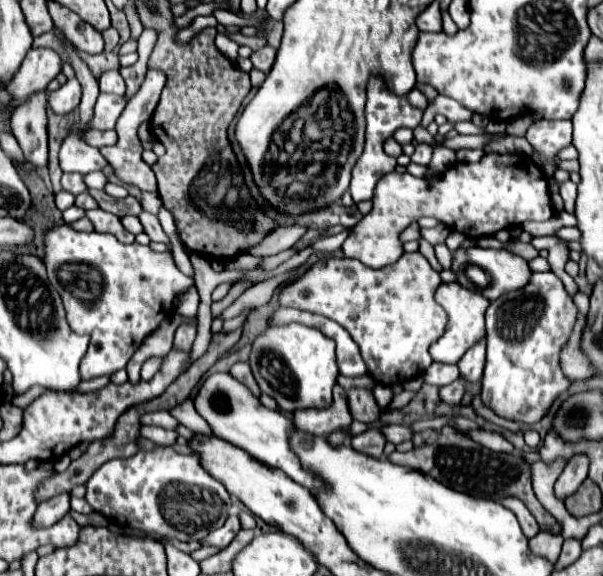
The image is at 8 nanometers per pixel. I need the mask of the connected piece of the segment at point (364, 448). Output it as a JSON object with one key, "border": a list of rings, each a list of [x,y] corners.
{"border":[[[373,427],[373,429],[367,429],[365,433],[361,435],[355,435],[351,437],[351,447],[361,451],[361,453],[367,453],[371,457],[381,457],[383,455],[383,447],[385,447],[385,435],[381,433],[379,427]]]}

